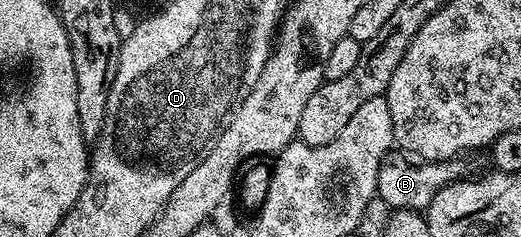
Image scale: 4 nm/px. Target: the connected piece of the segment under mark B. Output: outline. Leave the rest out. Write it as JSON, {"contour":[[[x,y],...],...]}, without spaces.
{"contour":[[[390,152],[385,155],[379,168],[377,181],[377,196],[387,202],[390,209],[413,209],[425,212],[432,198],[445,185],[450,185],[461,179],[471,179],[483,175],[490,169],[491,158],[485,152],[466,152],[456,158],[439,160],[438,162],[423,162],[419,158],[404,152]]]}

